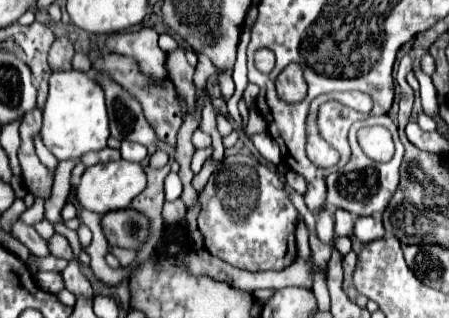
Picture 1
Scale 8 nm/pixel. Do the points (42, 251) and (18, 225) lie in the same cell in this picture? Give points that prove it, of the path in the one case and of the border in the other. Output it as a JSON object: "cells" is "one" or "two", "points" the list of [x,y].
{"cells":"one","points":[[28,240]]}

